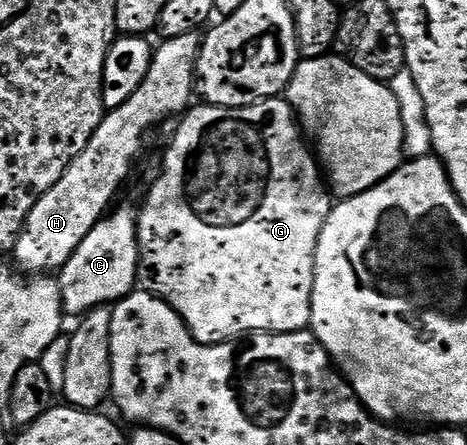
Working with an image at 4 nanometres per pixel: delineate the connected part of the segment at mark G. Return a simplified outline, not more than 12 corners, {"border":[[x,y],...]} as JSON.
{"border":[[288,100],[197,103],[140,292],[222,345],[313,323],[335,201]]}

